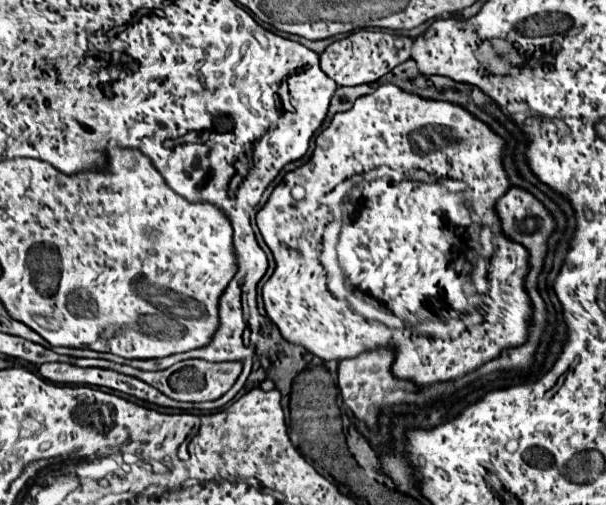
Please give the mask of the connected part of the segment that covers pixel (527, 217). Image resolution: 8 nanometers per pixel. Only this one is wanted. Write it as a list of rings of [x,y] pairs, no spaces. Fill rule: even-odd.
[[[511,186],[509,192],[497,202],[497,214],[501,216],[501,222],[503,222],[503,232],[523,244],[525,248],[529,248],[529,254],[531,254],[531,272],[527,276],[527,282],[525,282],[525,288],[529,292],[529,296],[537,294],[537,278],[541,274],[541,268],[543,268],[543,262],[545,262],[545,254],[547,254],[547,240],[549,236],[555,232],[557,224],[553,220],[553,214],[543,206],[541,200],[537,200],[529,190],[521,188],[521,186]]]

